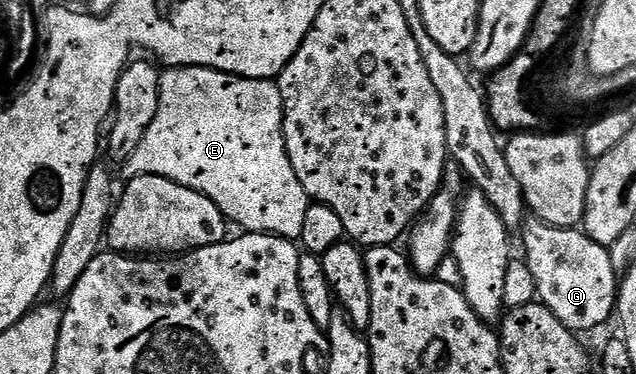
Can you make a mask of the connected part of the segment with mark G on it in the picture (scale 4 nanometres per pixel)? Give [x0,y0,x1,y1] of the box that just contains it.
[522,219,619,335]

